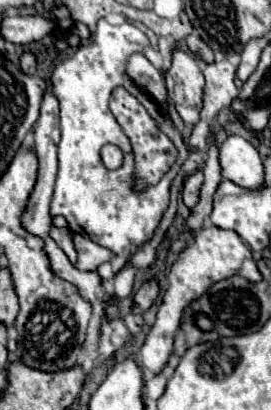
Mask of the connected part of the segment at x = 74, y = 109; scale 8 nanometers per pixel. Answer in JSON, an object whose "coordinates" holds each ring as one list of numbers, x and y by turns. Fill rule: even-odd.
{"coordinates":[[107,19,97,23,97,31,91,37,89,45,81,45,77,53,59,63,51,75,53,93,61,105,61,141,59,141,59,173,55,183,55,193,51,201,51,215,63,215,71,229,81,227,91,241,97,245,111,249,117,257,129,257,137,251,147,239,151,239,155,227,161,221,163,211,169,205,169,187,173,177,179,171,179,163,175,163,165,177,155,187,147,187,141,193,131,189,131,171,133,171,133,151,129,139,121,131,115,121,109,99,115,87,127,89,133,97,137,97,149,115,161,123,165,135,179,135,179,161,187,159,187,147,181,141,181,133,167,113,159,109,125,73,125,65,129,55,143,51,149,43,147,35,139,31,133,23,125,21,121,25,111,25],[113,143,119,145,125,159,123,167,109,171,101,161,101,147]]}

